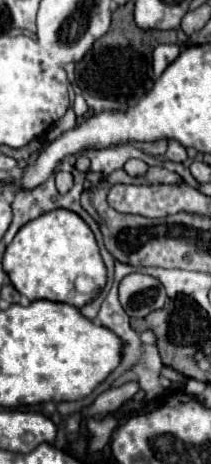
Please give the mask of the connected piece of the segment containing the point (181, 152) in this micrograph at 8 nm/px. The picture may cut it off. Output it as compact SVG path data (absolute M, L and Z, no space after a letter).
M171 141L169 149L167 149L167 159L173 161L173 163L183 163L187 159L185 147L181 147L177 141Z

